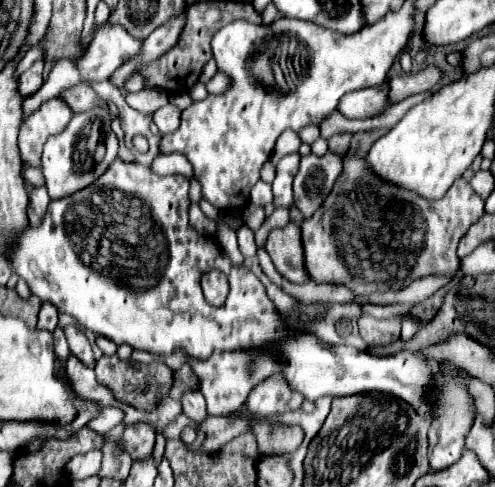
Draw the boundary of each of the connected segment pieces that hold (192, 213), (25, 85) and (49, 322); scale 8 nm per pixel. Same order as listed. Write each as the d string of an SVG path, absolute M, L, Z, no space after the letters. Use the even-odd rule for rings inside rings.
M190 204L188 208L188 218L190 218L190 224L200 232L200 234L214 234L216 232L216 222L214 220L208 220L202 210L198 208L198 204Z
M36 60L18 80L18 90L22 96L30 96L34 94L40 86L42 86L42 68L44 68L44 62L42 60Z
M42 302L40 314L38 314L38 328L54 330L56 326L58 326L58 310L56 310L52 304Z

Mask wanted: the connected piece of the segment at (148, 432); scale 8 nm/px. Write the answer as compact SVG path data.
M148 424L128 426L124 432L124 448L130 452L132 460L140 460L140 456L150 456L154 448L154 428Z

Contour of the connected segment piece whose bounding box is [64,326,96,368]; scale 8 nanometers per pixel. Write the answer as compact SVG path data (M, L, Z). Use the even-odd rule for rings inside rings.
M66 326L64 328L64 334L68 338L68 346L70 346L70 352L80 358L88 368L94 368L96 366L96 358L94 358L94 352L92 352L92 346L86 338L86 334L78 328L78 326Z

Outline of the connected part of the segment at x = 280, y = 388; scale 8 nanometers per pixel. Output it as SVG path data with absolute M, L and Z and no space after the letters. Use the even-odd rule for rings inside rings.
M270 376L256 384L256 388L248 396L248 412L254 416L276 416L282 412L290 412L300 408L302 394L292 390L282 376Z

